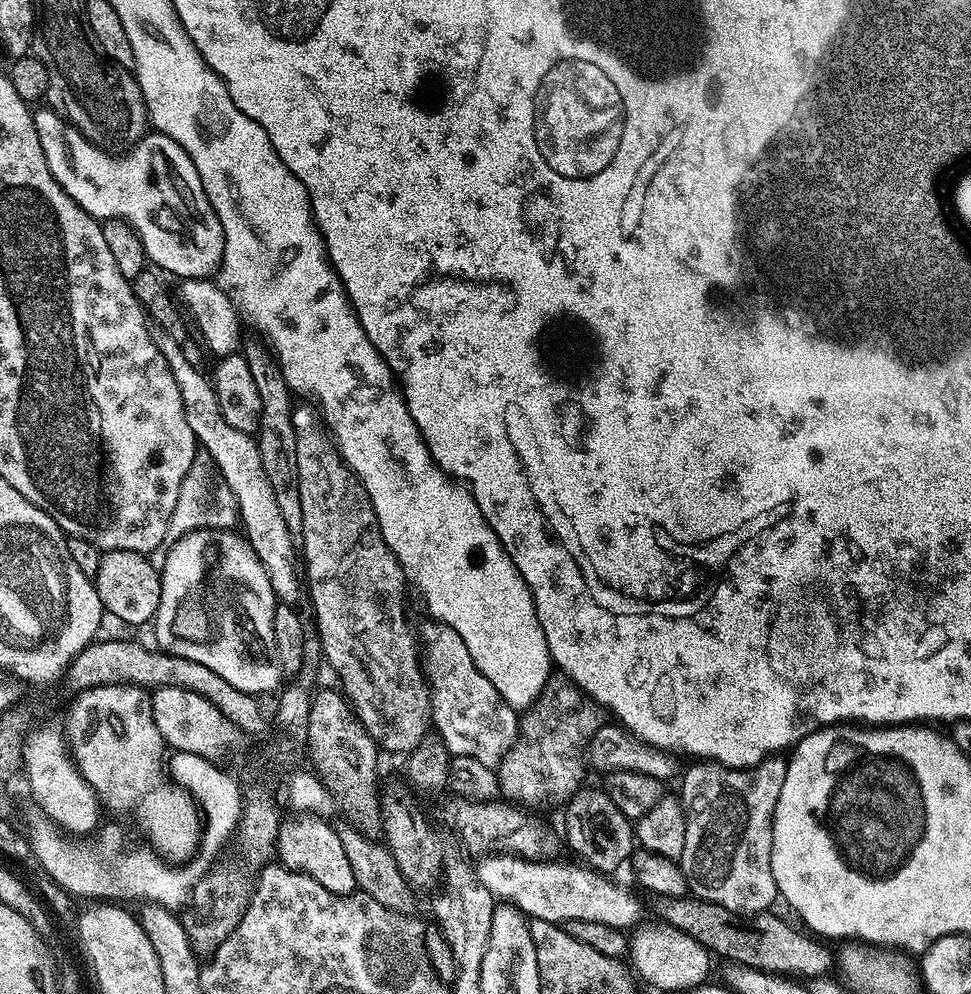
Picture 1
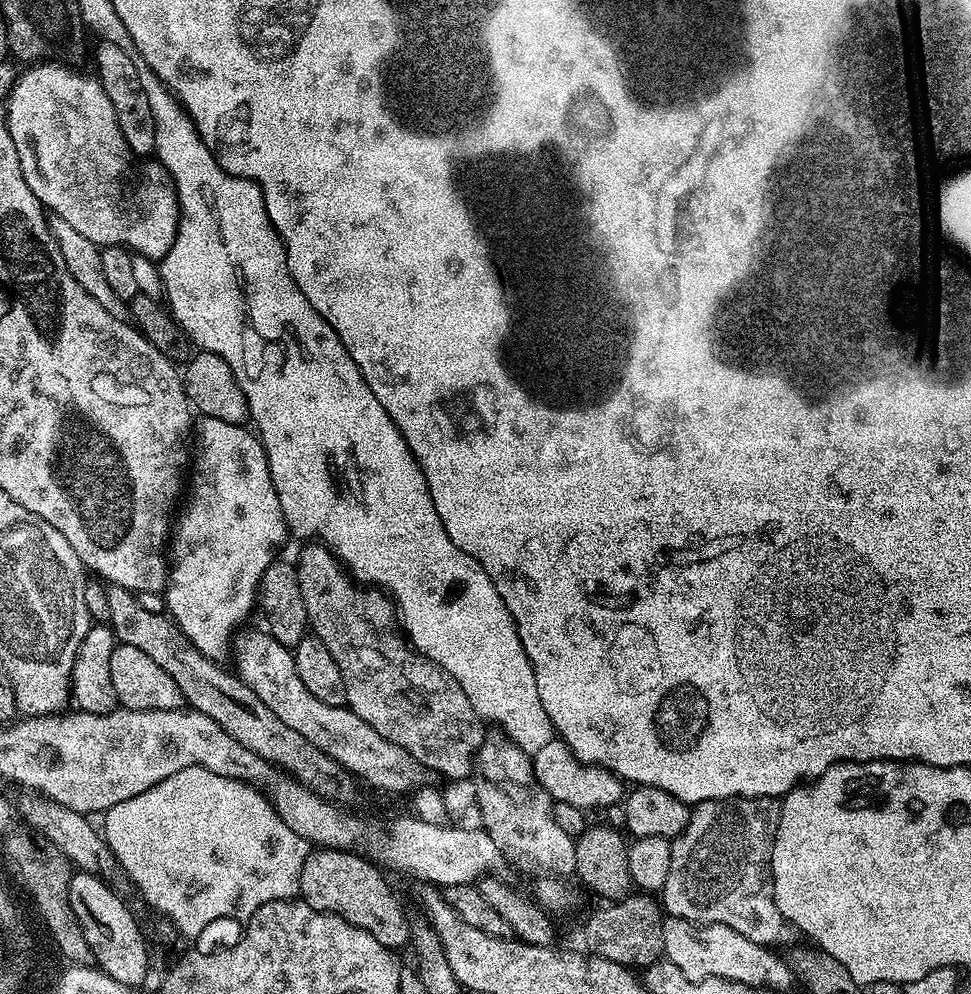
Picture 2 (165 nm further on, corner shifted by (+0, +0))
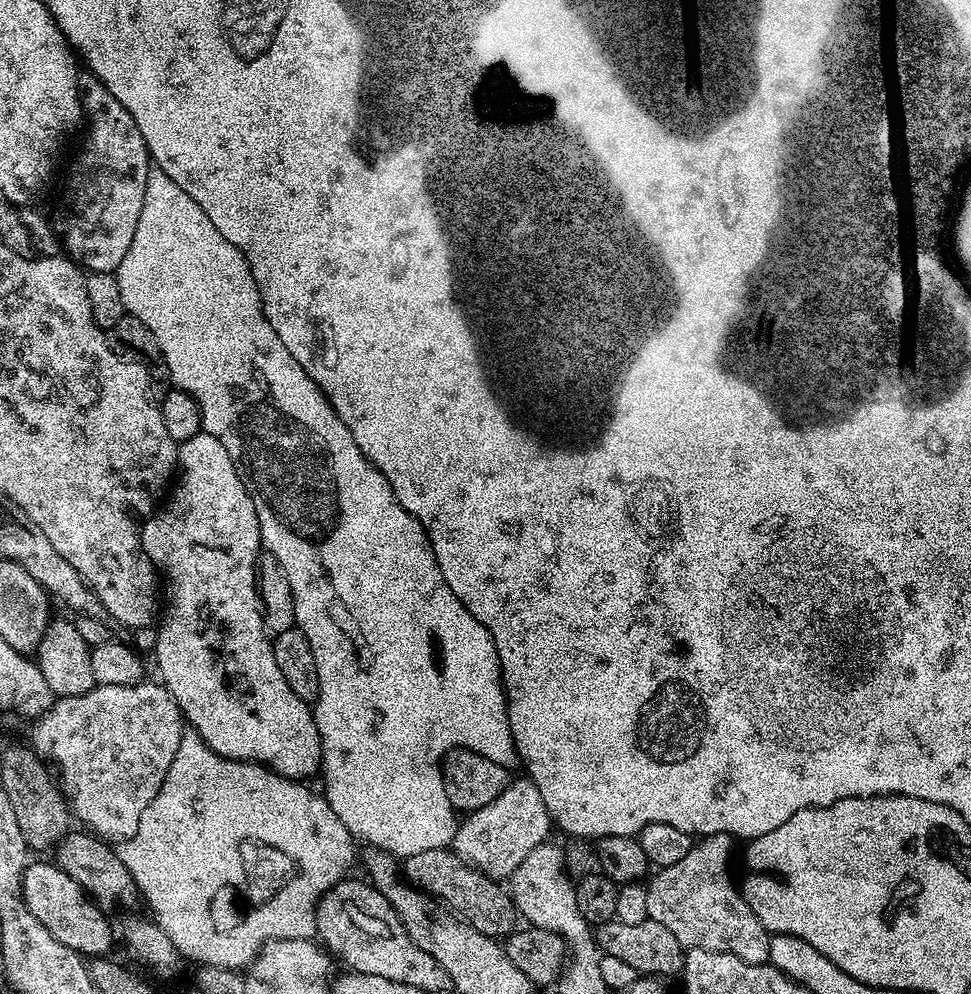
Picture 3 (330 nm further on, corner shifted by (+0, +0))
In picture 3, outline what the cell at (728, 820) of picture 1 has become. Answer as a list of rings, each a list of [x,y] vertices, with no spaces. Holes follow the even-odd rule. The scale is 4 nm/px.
[[[714,834],[697,839],[692,849],[674,866],[659,869],[647,885],[648,919],[666,926],[685,950],[701,948],[729,952],[747,964],[769,963],[770,934],[758,922],[744,893],[732,881],[728,867],[732,864],[733,837]]]

